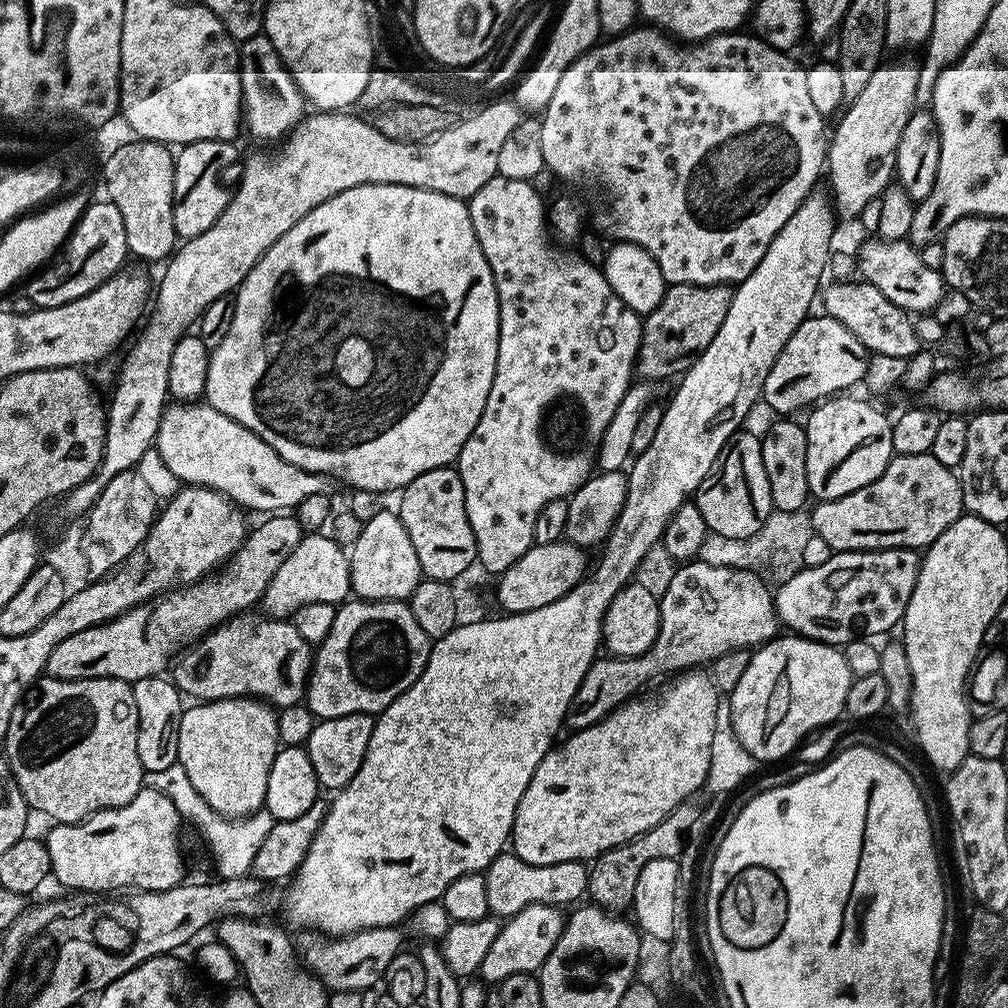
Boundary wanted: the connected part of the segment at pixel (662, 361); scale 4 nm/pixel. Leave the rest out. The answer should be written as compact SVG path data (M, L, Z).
M668 284L660 305L643 317L635 375L644 382L657 382L656 380L664 380L675 372L683 373L693 357L710 346L710 342L714 342L714 334L718 334L718 326L722 326L726 313L730 310L732 294L733 289L727 284Z

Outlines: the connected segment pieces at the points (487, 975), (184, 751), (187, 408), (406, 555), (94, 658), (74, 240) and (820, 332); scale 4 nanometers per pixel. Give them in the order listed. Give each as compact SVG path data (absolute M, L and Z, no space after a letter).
M531 904L518 914L507 917L500 929L498 938L486 950L486 958L482 958L478 973L481 981L492 986L499 985L501 980L510 978L510 974L519 972L539 973L540 968L550 958L558 938L564 933L566 916L559 907L551 904Z
M236 697L198 702L181 713L178 730L177 763L186 770L190 784L215 812L225 819L241 819L264 805L270 770L282 743L277 713L267 703L253 697Z
M172 402L164 409L164 417L160 419L158 434L154 445L160 451L160 460L185 485L212 489L215 484L228 484L228 488L244 488L244 484L252 484L252 480L244 480L240 472L248 468L248 460L256 460L252 456L252 444L248 440L257 440L246 426L236 425L234 418L214 410L206 402Z
M384 510L363 523L360 529L349 557L353 593L359 599L366 600L409 599L419 585L423 572L399 515L395 511Z
M272 514L261 520L264 521L255 529L251 529L240 548L223 565L224 573L221 576L209 575L207 578L189 583L179 590L172 590L161 595L151 606L131 608L116 619L71 634L70 638L63 639L48 655L44 672L54 677L55 680L114 678L129 682L161 675L177 655L176 650L178 648L183 649L190 641L215 627L219 627L225 620L247 613L251 609L248 608L251 604L259 605L263 601L274 574L278 574L278 566L282 566L282 562L286 562L286 558L290 558L294 546L298 546L302 529L299 519L292 514Z
M89 203L55 259L27 281L29 284L26 294L36 308L66 306L66 302L74 302L90 294L98 286L102 286L102 282L106 282L123 269L120 267L123 266L124 259L129 259L130 253L122 214L114 203L103 203Z
M809 315L808 319L803 320L798 326L798 330L794 330L794 334L790 334L790 342L786 342L786 346L782 346L782 354L778 354L764 383L763 403L766 402L770 407L777 408L780 411L777 413L796 414L792 412L798 411L799 408L807 409L809 406L823 402L845 390L855 389L852 387L856 383L859 385L867 374L870 353L862 346L859 338L850 334L850 330L846 330L846 326L842 326L842 322L838 322L833 316L816 315Z

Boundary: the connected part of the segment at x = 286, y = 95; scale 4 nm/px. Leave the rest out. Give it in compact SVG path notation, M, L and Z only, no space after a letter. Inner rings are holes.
M267 34L255 36L239 45L238 71L242 120L246 128L260 140L287 137L304 119L306 101L294 78L288 73L287 66L280 61L280 56L272 45L272 39Z

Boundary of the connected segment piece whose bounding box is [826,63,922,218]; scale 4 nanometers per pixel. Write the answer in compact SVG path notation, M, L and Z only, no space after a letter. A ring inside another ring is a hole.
M885 63L874 70L874 78L870 78L866 90L862 90L862 94L858 94L835 121L836 133L833 136L831 133L826 148L826 180L828 176L832 183L830 200L841 217L859 217L868 203L884 195L893 181L896 147L902 138L902 130L906 130L906 122L917 107L916 87L921 84L921 73L915 72L910 65Z

